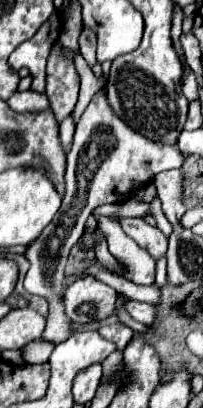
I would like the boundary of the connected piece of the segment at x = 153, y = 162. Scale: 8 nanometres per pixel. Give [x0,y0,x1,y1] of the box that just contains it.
[25,90,183,344]

